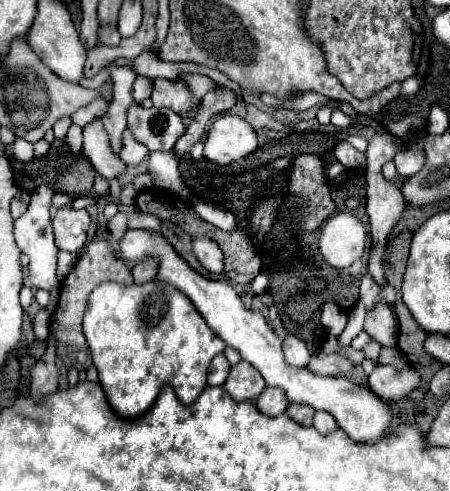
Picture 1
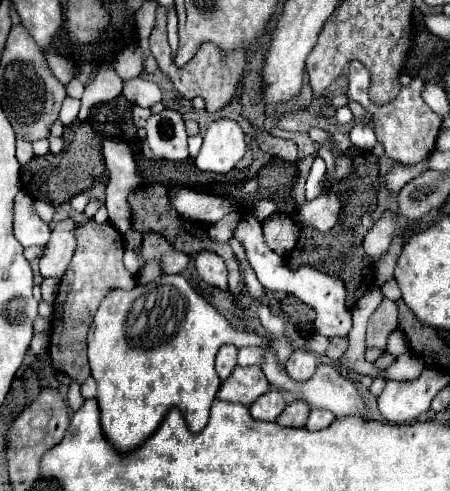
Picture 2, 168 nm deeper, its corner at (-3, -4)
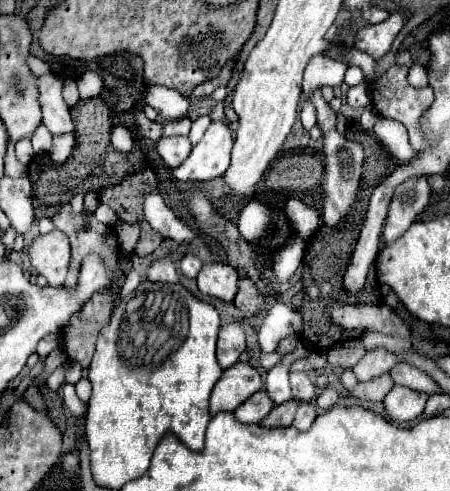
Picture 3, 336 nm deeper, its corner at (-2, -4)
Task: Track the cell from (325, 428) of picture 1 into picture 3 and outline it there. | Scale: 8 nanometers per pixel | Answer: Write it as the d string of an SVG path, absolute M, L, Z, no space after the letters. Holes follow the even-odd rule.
M302 402L300 408L298 408L298 412L296 412L294 426L296 426L298 430L308 430L308 428L314 424L316 416L318 416L316 407L311 403Z

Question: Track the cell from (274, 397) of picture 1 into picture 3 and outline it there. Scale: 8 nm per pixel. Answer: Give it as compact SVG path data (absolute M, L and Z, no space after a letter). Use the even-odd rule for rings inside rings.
M258 390L258 392L256 392L252 398L248 398L242 406L238 406L238 408L234 410L234 414L236 414L236 418L238 418L240 422L244 422L244 424L256 424L256 422L260 422L264 416L268 416L272 408L274 408L274 402L272 402L272 398L268 396L268 392L266 392L266 390Z

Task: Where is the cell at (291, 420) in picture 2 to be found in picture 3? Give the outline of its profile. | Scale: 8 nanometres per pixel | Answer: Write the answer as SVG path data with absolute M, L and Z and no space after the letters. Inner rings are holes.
M288 400L284 404L278 404L260 424L270 426L270 428L274 428L274 426L290 426L292 420L294 420L294 414L296 414L298 406L300 406L298 400Z

